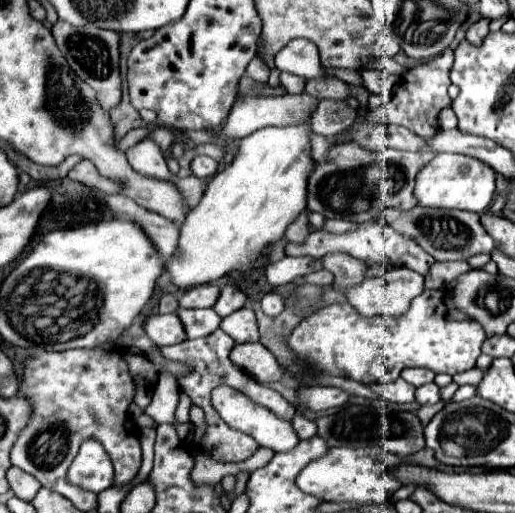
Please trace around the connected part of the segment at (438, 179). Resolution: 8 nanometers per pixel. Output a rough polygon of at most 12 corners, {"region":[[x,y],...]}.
{"region":[[440,153],[418,171],[426,207],[484,213],[496,171],[458,153]]}

